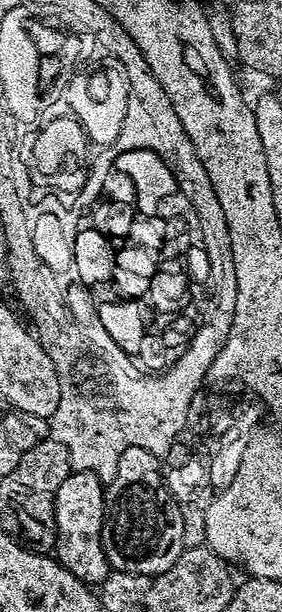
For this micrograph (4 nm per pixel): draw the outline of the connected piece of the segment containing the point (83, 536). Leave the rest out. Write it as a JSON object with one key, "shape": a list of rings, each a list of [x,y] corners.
{"shape":[[[72,471],[55,497],[56,543],[53,556],[77,579],[87,585],[98,587],[113,572],[107,562],[105,547],[101,543],[101,531],[105,519],[105,485],[97,475]]]}

